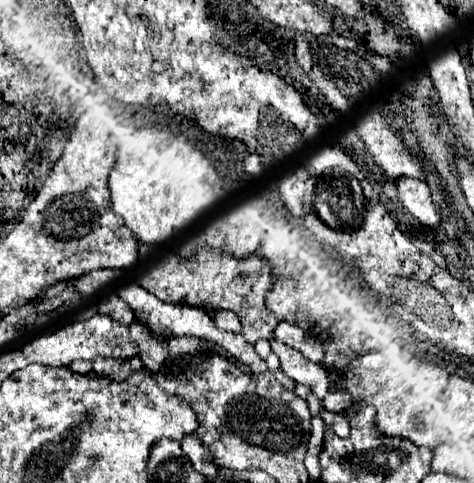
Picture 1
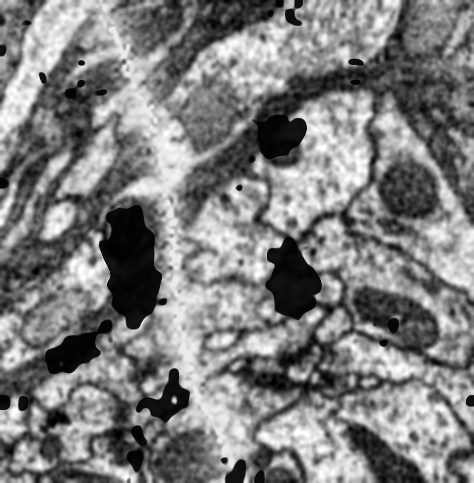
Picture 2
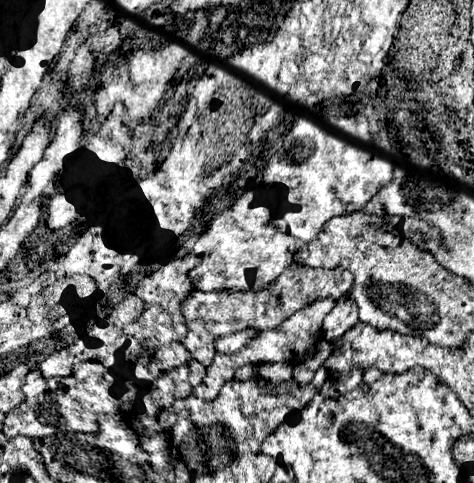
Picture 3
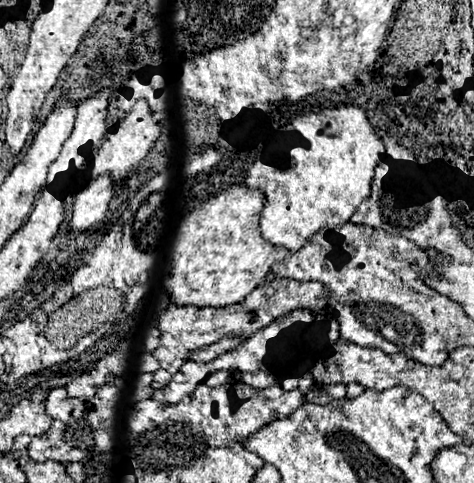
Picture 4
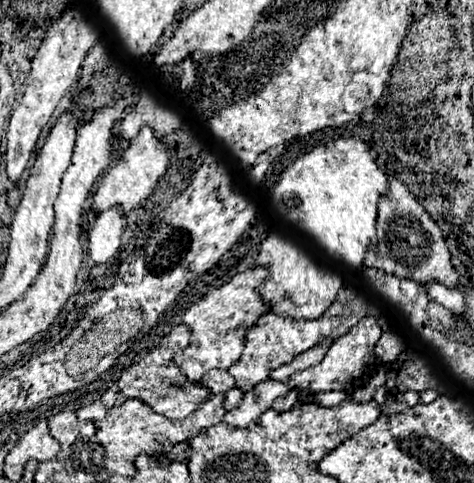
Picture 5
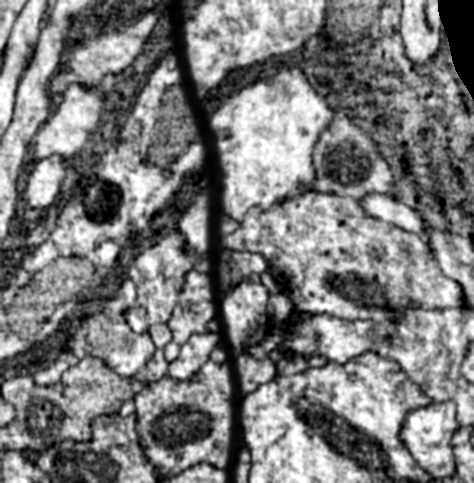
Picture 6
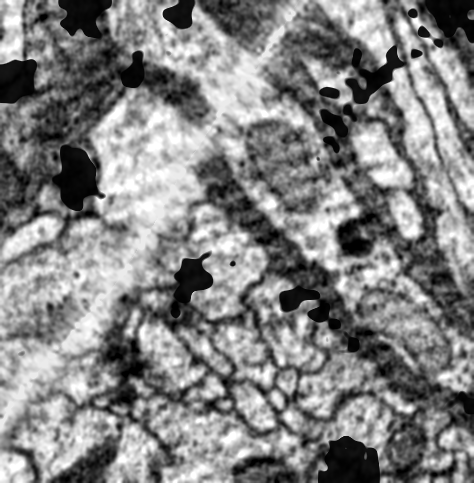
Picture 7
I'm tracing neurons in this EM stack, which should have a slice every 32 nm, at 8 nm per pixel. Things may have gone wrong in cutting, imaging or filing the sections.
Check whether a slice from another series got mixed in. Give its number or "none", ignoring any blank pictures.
none

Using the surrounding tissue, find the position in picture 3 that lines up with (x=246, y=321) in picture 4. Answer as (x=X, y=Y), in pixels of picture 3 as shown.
(x=273, y=306)

